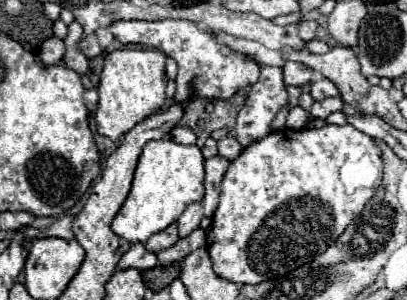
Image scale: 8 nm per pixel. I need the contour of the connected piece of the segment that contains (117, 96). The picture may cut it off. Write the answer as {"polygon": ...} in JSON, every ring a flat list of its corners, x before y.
{"polygon":[[116,49,112,53,104,53,104,71,100,73,98,85,100,99,94,113,100,135,118,141,134,125,164,107,164,89,168,83,164,65,166,55,158,49]]}

